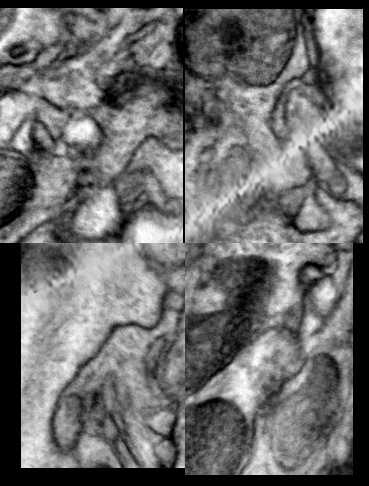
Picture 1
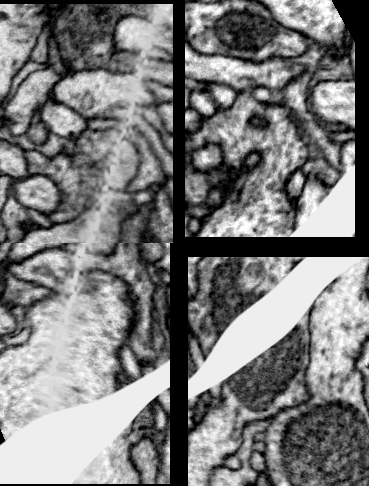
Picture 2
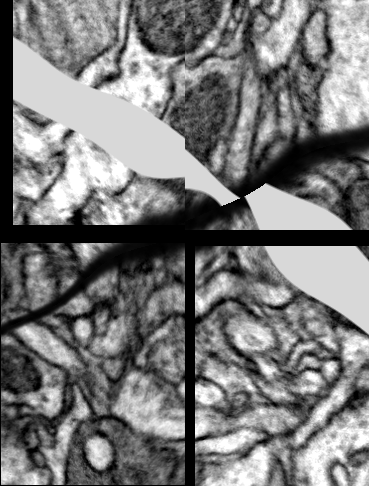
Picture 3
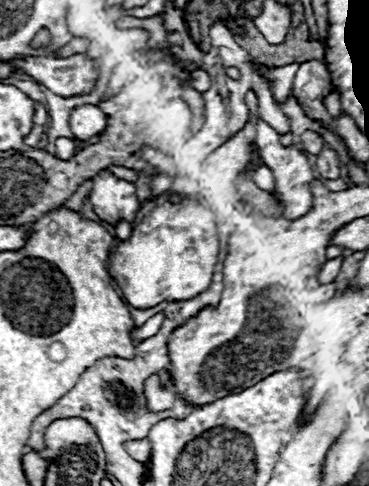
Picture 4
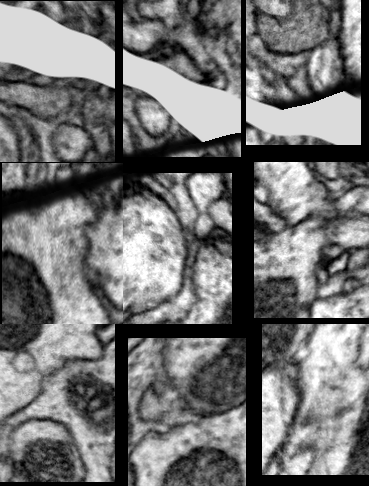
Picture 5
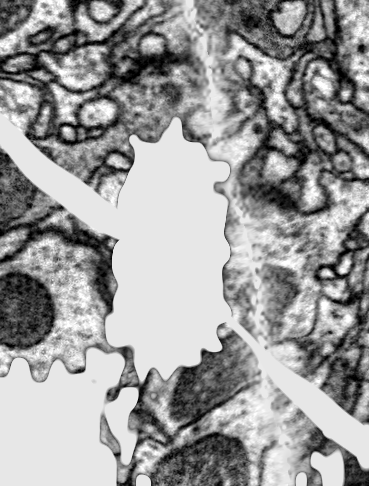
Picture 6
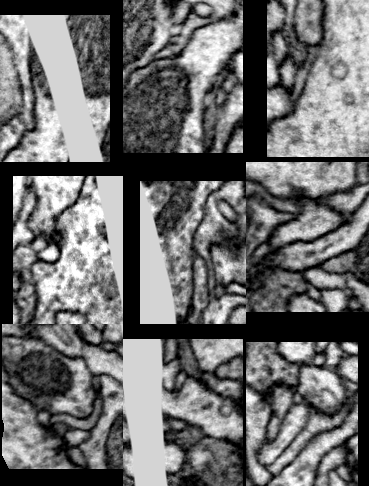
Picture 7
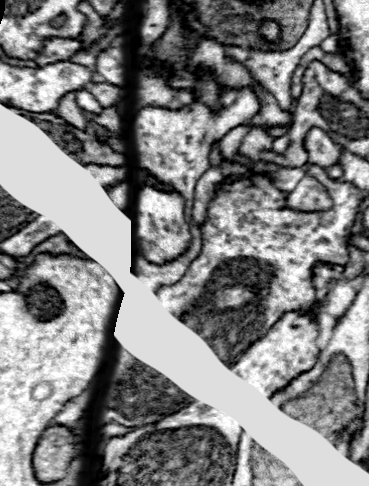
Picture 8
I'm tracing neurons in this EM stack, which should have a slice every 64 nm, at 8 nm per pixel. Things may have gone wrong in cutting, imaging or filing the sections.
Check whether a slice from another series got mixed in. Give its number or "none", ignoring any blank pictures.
none

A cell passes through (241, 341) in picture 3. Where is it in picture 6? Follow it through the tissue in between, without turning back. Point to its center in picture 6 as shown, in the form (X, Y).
(98, 113)

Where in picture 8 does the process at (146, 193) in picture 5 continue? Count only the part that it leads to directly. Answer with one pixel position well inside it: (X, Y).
(157, 227)

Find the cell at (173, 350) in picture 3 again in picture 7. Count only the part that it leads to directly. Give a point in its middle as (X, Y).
(262, 365)

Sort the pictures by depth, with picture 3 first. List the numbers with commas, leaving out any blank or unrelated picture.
3, 2, 7, 8, 1, 6, 4, 5

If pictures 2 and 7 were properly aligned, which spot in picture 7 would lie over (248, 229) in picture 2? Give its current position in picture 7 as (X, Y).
(100, 229)

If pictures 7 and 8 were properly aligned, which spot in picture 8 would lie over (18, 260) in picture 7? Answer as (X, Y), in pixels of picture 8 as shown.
(360, 266)

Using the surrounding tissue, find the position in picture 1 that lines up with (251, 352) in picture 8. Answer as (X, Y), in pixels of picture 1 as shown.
(237, 355)

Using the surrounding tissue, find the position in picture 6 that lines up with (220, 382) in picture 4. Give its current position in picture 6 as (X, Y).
(210, 387)

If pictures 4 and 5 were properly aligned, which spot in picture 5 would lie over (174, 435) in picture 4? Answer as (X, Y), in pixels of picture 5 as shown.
(156, 457)

